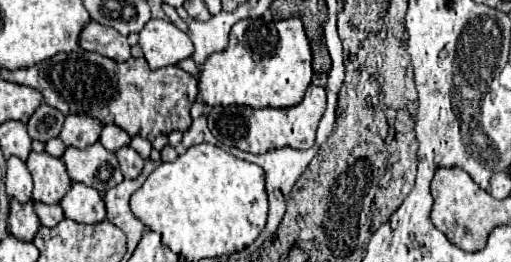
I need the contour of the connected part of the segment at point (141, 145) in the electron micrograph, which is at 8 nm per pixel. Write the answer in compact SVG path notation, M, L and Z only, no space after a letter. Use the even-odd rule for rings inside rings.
M134 137L132 143L130 143L130 147L136 149L144 159L148 159L148 155L150 155L150 151L152 151L150 141L148 141L148 139L142 139L142 137Z

